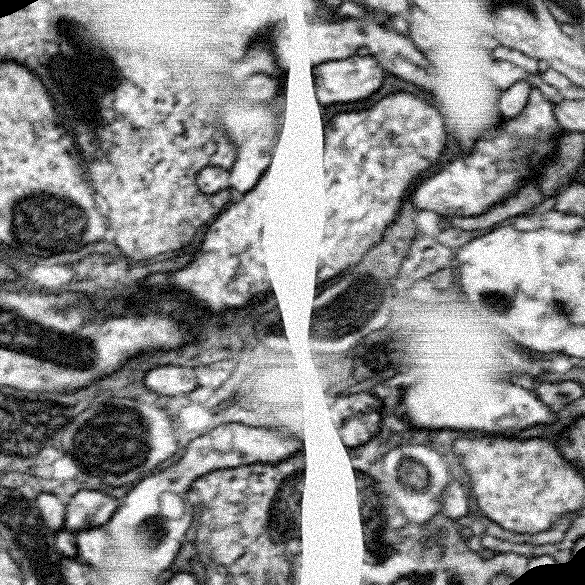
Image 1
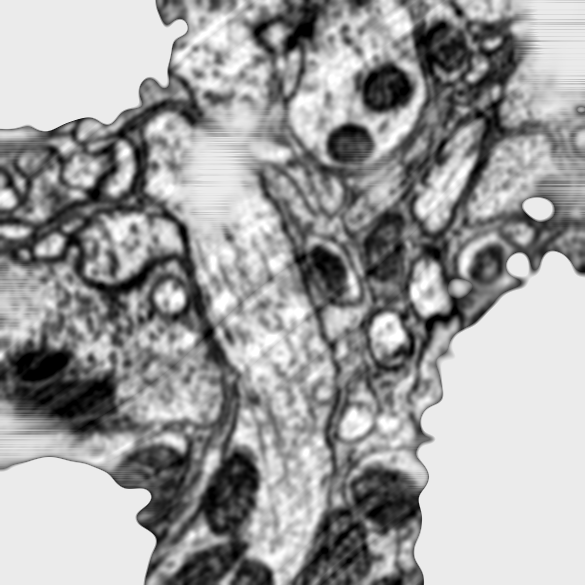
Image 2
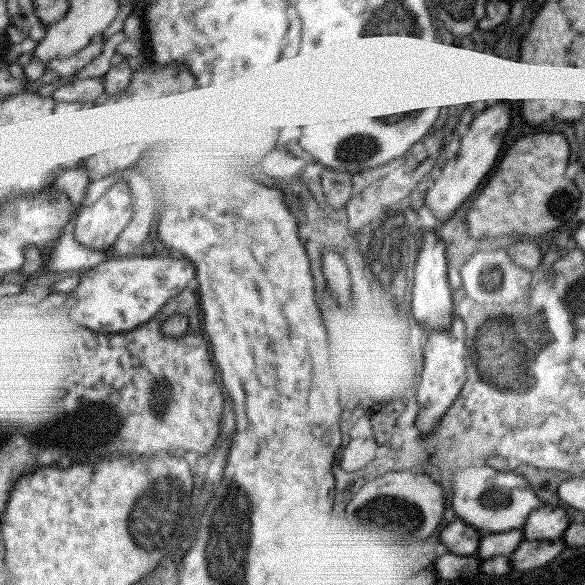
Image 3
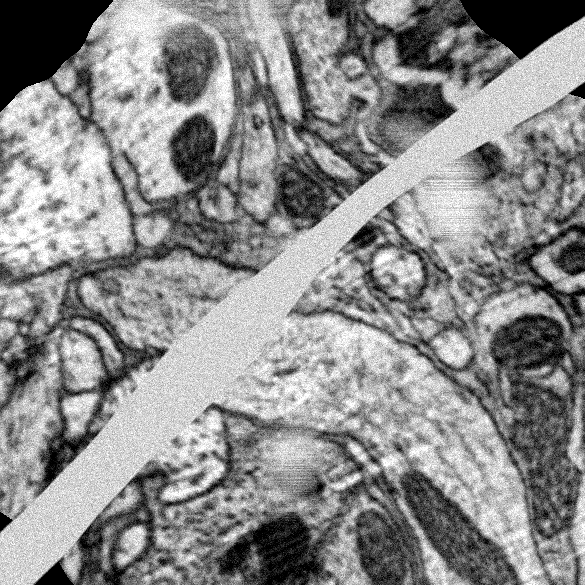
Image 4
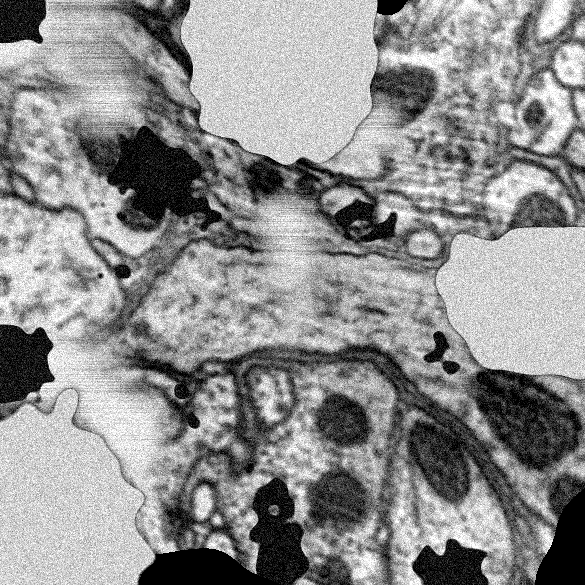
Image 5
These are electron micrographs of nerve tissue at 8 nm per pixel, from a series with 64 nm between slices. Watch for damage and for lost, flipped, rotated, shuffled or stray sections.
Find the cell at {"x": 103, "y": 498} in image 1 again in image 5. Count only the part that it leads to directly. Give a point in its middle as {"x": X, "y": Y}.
{"x": 579, "y": 152}

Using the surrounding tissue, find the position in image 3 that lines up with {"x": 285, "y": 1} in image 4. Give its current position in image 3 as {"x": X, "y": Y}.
{"x": 528, "y": 125}

